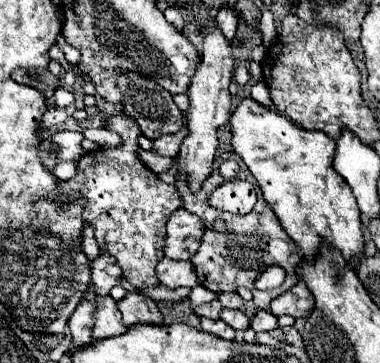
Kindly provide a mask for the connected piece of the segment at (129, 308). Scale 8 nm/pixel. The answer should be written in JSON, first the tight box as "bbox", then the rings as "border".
{"bbox":[118,291,162,327],"border":[[[128,291],[126,297],[118,301],[118,309],[126,327],[136,323],[162,323],[162,313],[156,301],[140,291]]]}

